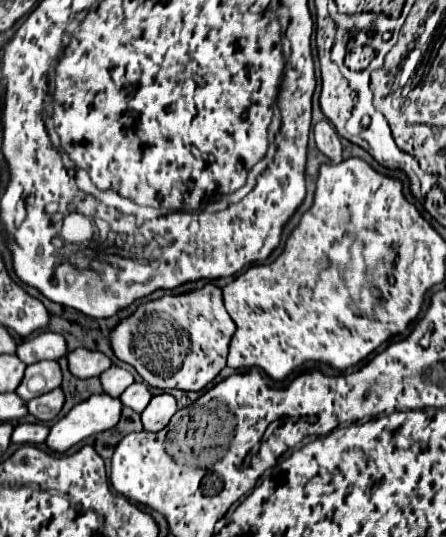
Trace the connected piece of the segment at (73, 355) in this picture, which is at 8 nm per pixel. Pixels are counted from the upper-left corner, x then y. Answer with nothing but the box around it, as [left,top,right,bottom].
[67,349,111,379]

